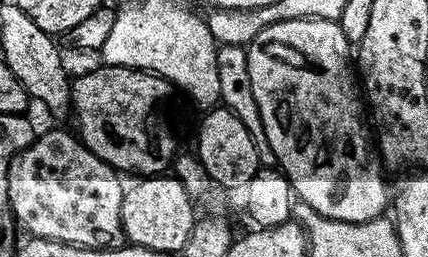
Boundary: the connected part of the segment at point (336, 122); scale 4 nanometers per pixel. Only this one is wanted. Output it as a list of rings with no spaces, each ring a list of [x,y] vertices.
[[[285,18],[281,22],[271,24],[263,28],[256,34],[255,40],[248,43],[247,49],[247,72],[251,72],[251,92],[255,92],[255,104],[259,104],[259,116],[263,120],[263,128],[267,132],[267,140],[271,144],[271,152],[275,152],[277,166],[282,174],[289,180],[289,185],[293,187],[294,195],[300,201],[311,204],[315,212],[327,216],[331,220],[343,220],[344,222],[366,222],[372,218],[384,215],[391,202],[390,191],[385,191],[385,178],[381,175],[380,161],[372,162],[369,159],[369,146],[371,150],[371,138],[365,135],[367,122],[361,119],[363,114],[363,102],[353,91],[355,86],[355,74],[351,69],[351,43],[343,36],[343,28],[340,21],[332,18]]]

